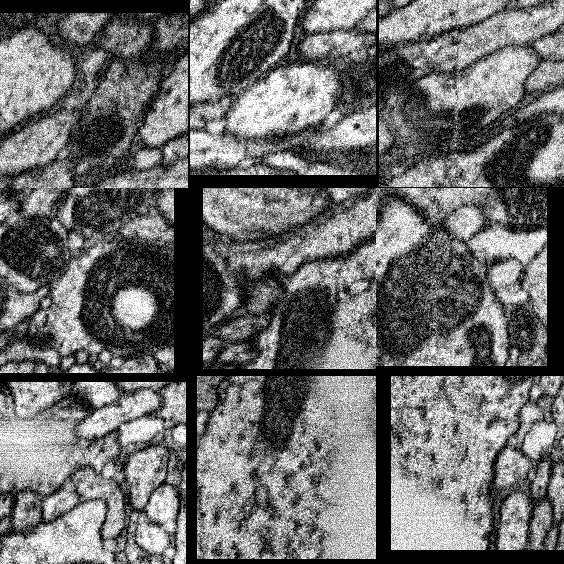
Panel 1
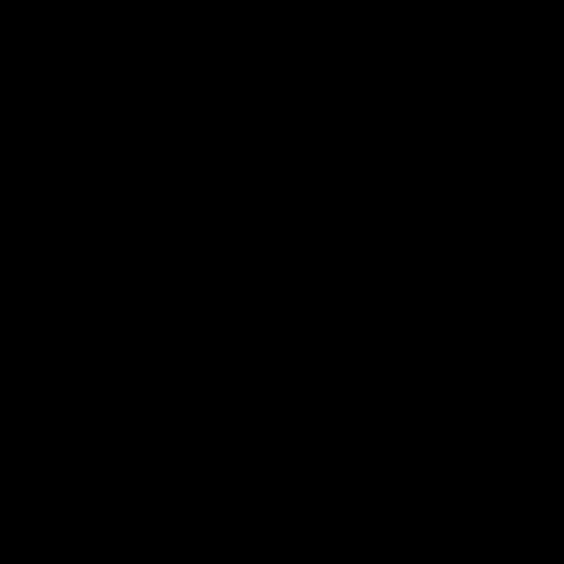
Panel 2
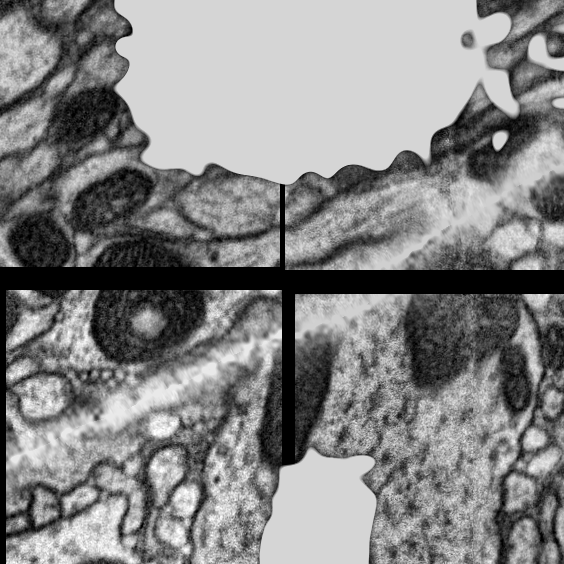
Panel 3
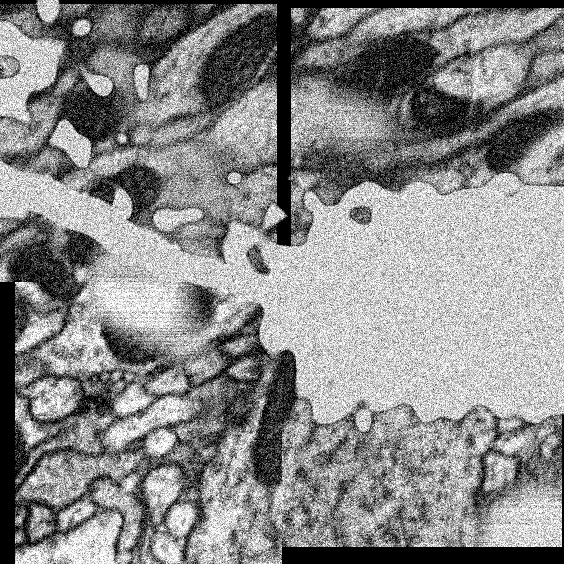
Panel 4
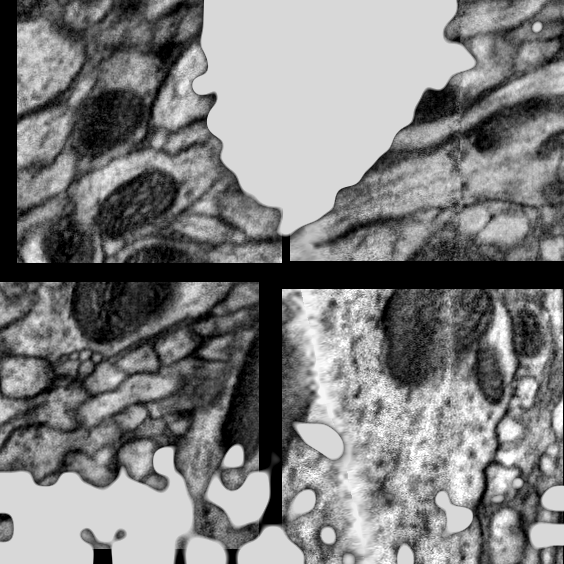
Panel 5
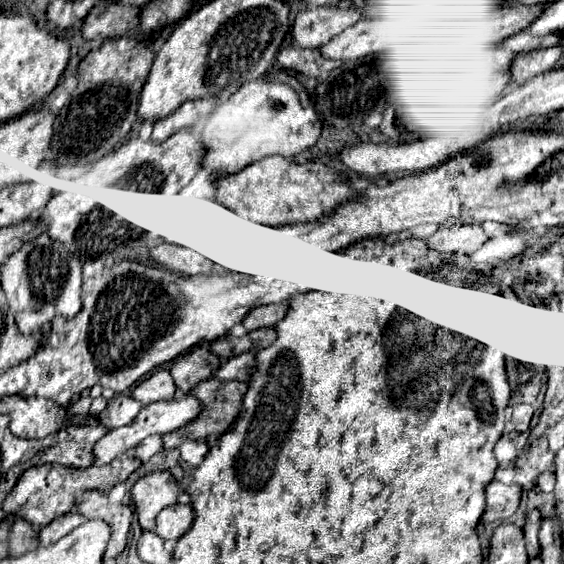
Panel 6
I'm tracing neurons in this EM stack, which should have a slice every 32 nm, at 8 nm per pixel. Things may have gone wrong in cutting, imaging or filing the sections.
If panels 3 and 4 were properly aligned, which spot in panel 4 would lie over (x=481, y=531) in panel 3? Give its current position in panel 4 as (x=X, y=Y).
(x=458, y=509)

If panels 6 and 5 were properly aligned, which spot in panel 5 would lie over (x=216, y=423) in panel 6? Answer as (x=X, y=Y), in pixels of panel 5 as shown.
(x=201, y=397)

